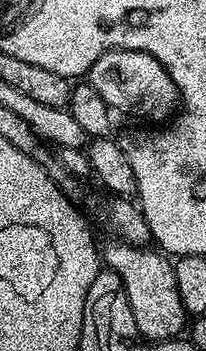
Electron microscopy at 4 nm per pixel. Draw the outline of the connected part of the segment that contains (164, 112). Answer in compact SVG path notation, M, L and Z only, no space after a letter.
M107 50L88 69L86 82L94 88L94 92L98 92L98 96L102 96L102 100L106 100L109 110L117 115L133 114L136 118L153 118L160 122L156 124L164 124L178 110L180 91L174 80L158 59L143 54L141 50Z

